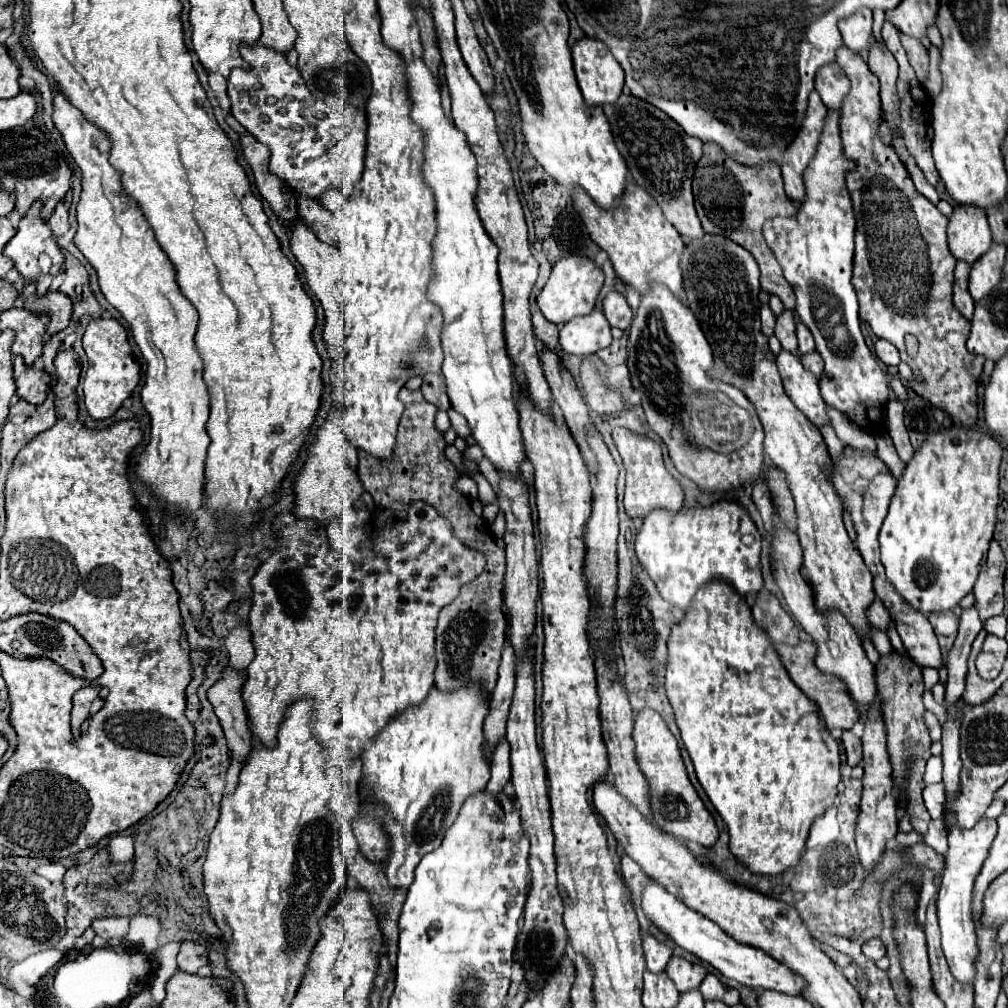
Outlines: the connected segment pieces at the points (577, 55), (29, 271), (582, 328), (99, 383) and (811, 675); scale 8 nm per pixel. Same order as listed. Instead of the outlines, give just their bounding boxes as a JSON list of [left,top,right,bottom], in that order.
[[571,37,625,107],[5,201,65,295],[559,311,613,355],[81,319,141,419],[775,641,859,731]]

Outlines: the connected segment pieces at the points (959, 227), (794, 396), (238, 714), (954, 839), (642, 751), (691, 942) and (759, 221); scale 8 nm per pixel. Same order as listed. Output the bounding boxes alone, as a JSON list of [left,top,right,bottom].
[[947,207,993,265],[777,351,831,429],[207,667,251,763],[937,813,997,985],[633,709,719,847],[641,881,805,995],[693,143,797,309]]

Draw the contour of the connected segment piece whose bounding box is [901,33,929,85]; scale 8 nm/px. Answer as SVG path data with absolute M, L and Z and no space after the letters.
M901 33L901 43L907 51L907 57L909 57L909 63L913 67L913 71L917 73L917 79L921 85L927 83L927 71L929 71L929 55L927 55L927 49L921 45L921 41L913 39L913 37L907 37Z

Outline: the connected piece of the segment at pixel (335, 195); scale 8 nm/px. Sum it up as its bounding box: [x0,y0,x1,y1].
[320,190,341,212]

